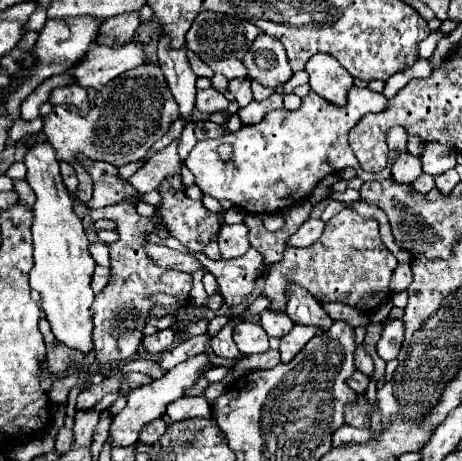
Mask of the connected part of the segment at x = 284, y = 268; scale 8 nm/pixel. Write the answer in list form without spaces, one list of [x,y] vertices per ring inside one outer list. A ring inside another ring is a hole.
[[[342,209],[336,217],[332,217],[326,223],[324,233],[316,243],[304,249],[286,247],[282,261],[270,265],[262,295],[266,295],[272,301],[270,309],[284,311],[286,307],[284,289],[286,283],[294,281],[300,287],[308,289],[320,303],[338,301],[370,313],[380,303],[388,301],[390,297],[388,283],[396,265],[398,265],[396,257],[388,251],[388,247],[382,243],[378,235],[378,221],[364,219],[352,209]]]

